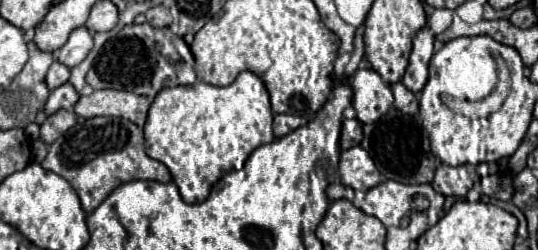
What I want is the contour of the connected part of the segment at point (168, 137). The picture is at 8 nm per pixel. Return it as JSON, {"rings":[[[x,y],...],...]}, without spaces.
{"rings":[[[242,71],[236,77],[236,81],[228,87],[214,87],[204,81],[196,81],[194,85],[166,87],[156,95],[156,99],[152,101],[148,109],[144,137],[146,137],[146,155],[164,163],[170,169],[172,179],[178,185],[182,199],[186,203],[202,203],[210,193],[210,187],[224,173],[242,169],[244,161],[254,149],[274,141],[272,109],[270,109],[268,91],[262,79],[254,75],[252,71]]]}

